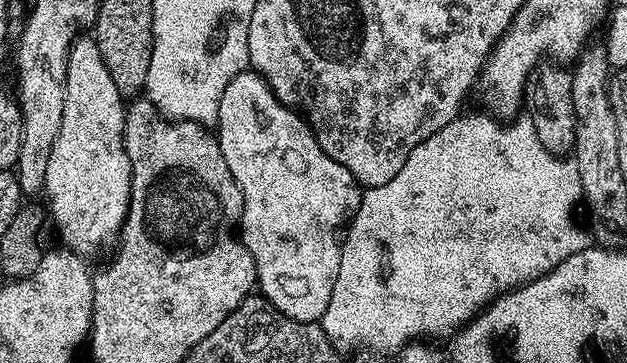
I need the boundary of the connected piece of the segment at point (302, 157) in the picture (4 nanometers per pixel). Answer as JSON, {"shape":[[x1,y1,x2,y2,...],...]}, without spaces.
{"shape":[[251,69,238,73,234,81,226,85,214,131,220,141,222,157,226,157,226,166,234,173,238,189,242,189,244,208,238,234,250,257,254,257,259,294,294,321,317,322,322,313,326,313,330,293,334,293,334,281,338,281,341,240,338,235,336,239,336,227,343,228,358,209,362,194,360,184,350,169,338,165,338,161,318,145,303,115,282,105,266,80]]}

